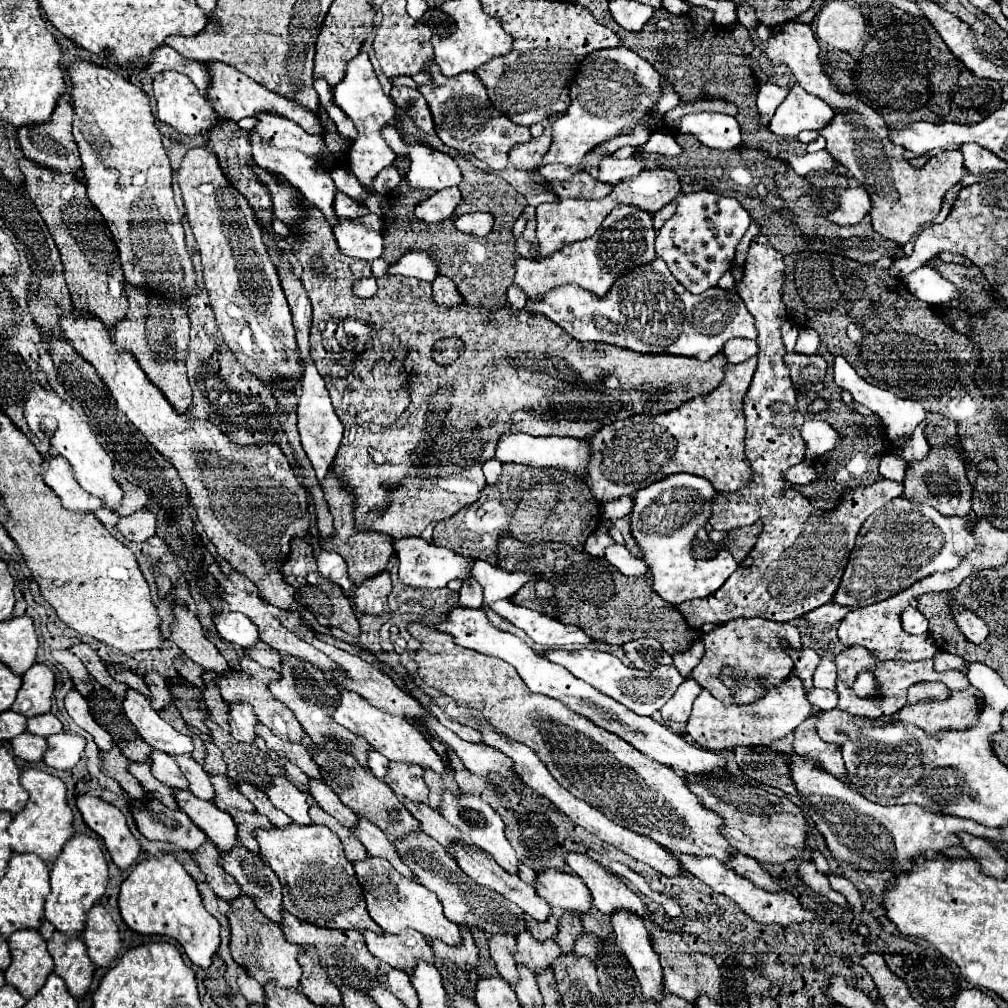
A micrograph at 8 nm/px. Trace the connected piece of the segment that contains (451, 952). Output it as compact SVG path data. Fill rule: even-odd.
M466 926L462 930L462 946L448 946L440 940L432 940L432 948L436 954L434 966L442 974L444 990L448 994L462 994L462 996L474 996L474 986L478 984L478 948L472 940L472 934Z

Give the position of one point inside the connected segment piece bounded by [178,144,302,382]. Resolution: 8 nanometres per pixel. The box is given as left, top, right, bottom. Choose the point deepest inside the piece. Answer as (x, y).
(251, 310)

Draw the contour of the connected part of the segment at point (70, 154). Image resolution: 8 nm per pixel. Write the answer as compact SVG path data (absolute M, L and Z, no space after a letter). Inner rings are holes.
M64 94L58 100L58 106L54 110L54 116L50 118L50 122L46 124L36 124L34 128L20 128L18 130L18 142L22 146L22 152L28 160L46 166L46 168L54 168L60 174L76 174L82 170L82 162L80 162L80 154L78 154L78 146L74 142L72 136L72 118L74 118L74 108L72 108L72 98L70 94Z

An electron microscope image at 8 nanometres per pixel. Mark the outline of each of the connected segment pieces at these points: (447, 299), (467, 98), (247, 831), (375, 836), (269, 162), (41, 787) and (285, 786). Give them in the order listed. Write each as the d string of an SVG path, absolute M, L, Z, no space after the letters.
M438 276L434 282L432 282L432 290L434 290L434 302L436 304L442 304L442 306L456 306L456 304L462 304L462 296L458 294L454 282L446 276Z
M430 62L426 66L426 72L430 72L430 76L434 78L436 84L434 86L418 86L418 90L426 98L430 110L432 110L434 122L436 122L438 138L446 146L450 146L458 152L474 154L478 160L486 162L488 168L498 172L498 170L506 168L508 152L516 144L530 142L532 134L528 128L514 126L508 118L502 118L502 114L490 104L490 100L486 96L486 88L476 74L462 72L454 78L446 78L440 74L436 62Z
M230 808L228 810L230 812L230 816L234 818L234 822L236 822L236 826L238 826L238 840L252 852L252 854L256 854L256 856L260 856L258 854L258 842L256 842L256 838L254 838L254 830L272 830L274 826L272 826L272 822L266 818L266 816L262 816L262 814L246 814L246 812L240 812L240 810L234 810L234 808Z
M360 818L354 834L364 844L364 848L368 850L370 856L380 856L380 858L388 860L402 876L406 876L410 880L418 880L418 878L414 878L414 874L410 874L410 868L402 862L402 858L398 858L398 850L394 850L394 844L386 838L386 834L378 826L368 822L366 818Z
M256 130L250 132L250 140L252 140L252 156L254 156L254 160L256 160L256 164L260 168L284 174L302 192L302 196L326 216L326 220L330 222L330 226L334 226L334 222L340 220L338 216L334 216L334 194L338 192L336 186L334 186L334 180L330 178L330 174L326 170L322 170L322 168L318 170L318 164L314 162L314 158L310 158L308 154L304 154L300 150L290 150L290 148L286 148L286 150L274 148L272 150L272 148L264 148L260 136L256 134Z
M26 768L20 772L20 784L26 792L30 792L30 798L26 802L26 810L20 810L12 816L12 822L8 826L10 834L10 848L14 852L32 852L38 854L42 860L50 862L54 860L64 842L74 834L72 830L72 810L66 804L66 784L44 770L38 768Z
M274 778L272 786L266 790L266 794L268 794L270 802L278 810L288 814L296 824L300 824L300 826L312 824L312 820L308 816L306 794L300 792L298 788L294 788L286 778Z

